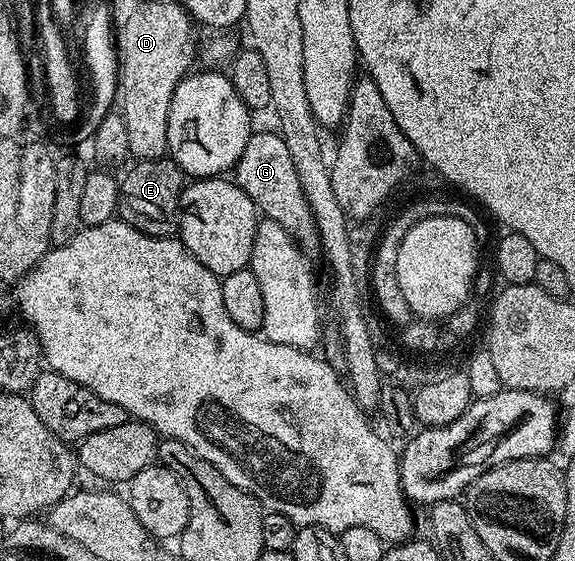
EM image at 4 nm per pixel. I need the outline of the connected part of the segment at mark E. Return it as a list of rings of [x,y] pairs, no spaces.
[[[138,160],[135,168],[118,185],[117,215],[128,226],[149,236],[173,237],[178,230],[178,200],[182,197],[184,173],[173,160]]]

